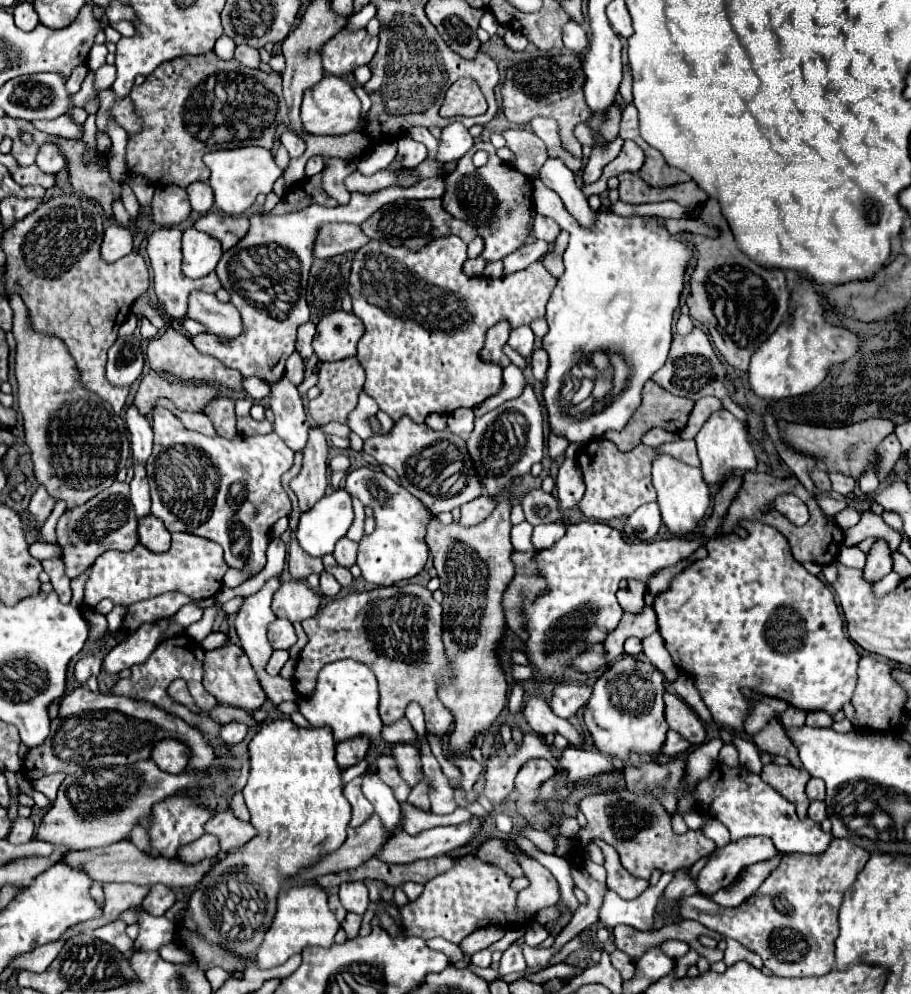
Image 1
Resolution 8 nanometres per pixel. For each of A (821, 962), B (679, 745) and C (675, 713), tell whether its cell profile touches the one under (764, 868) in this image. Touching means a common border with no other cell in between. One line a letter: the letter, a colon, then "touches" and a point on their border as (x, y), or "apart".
A: touches (751, 894)
B: apart
C: apart

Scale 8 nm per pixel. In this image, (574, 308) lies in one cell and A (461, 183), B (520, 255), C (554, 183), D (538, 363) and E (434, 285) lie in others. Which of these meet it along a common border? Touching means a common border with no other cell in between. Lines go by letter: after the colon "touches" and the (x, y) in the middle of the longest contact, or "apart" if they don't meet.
A: touches (532, 195)
B: apart
C: touches (565, 206)
D: touches (548, 362)
E: touches (549, 298)

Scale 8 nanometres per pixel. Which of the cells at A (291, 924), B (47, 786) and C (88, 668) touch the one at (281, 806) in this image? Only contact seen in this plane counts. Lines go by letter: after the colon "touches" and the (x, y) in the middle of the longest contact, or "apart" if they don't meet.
A: touches (271, 920)
B: apart
C: apart

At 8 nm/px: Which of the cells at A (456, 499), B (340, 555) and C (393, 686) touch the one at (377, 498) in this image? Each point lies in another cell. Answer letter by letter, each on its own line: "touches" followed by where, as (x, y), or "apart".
A: touches (415, 497)
B: touches (357, 553)
C: touches (381, 586)

